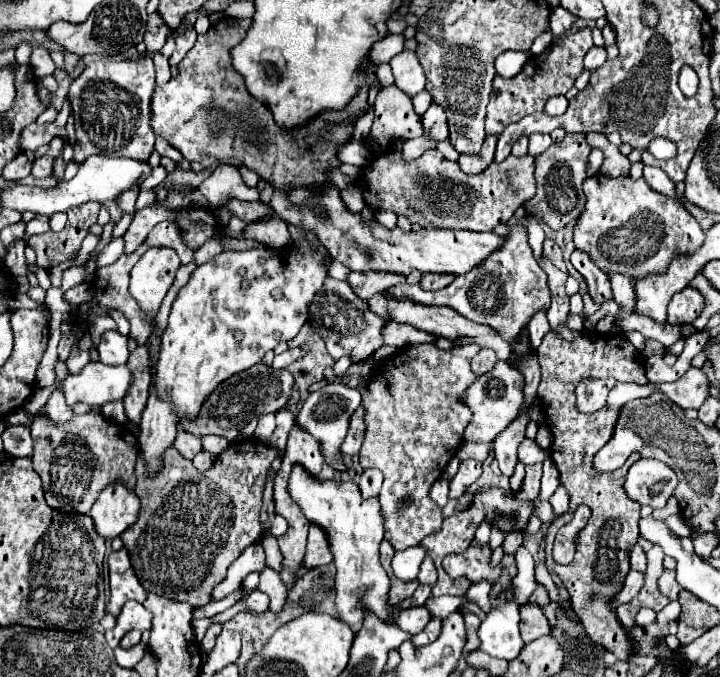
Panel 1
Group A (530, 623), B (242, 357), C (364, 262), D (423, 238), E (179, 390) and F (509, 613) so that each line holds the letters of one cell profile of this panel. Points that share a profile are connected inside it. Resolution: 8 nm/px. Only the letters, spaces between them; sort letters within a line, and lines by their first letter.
A
B E
C D
F

